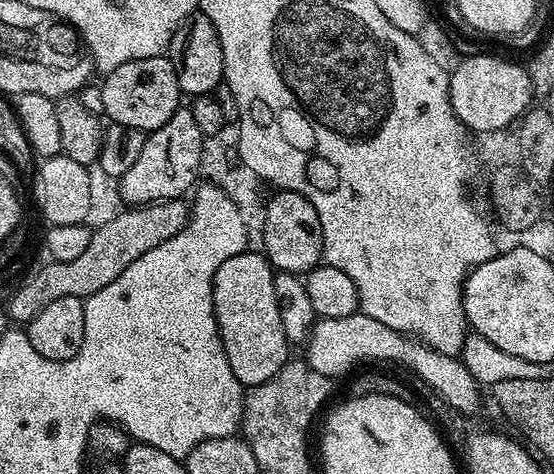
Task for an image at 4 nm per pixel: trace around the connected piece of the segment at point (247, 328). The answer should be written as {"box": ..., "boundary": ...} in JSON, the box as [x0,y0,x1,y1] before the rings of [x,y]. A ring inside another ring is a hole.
{"box":[213,251,289,386],"boundary":[[[246,251],[229,258],[229,262],[221,262],[213,278],[213,310],[219,337],[225,346],[225,358],[229,358],[229,367],[245,386],[269,382],[269,378],[273,378],[273,374],[277,374],[277,370],[281,370],[281,366],[285,366],[289,359],[289,341],[285,326],[281,326],[281,310],[277,306],[277,294],[273,290],[275,274],[276,269],[272,268],[263,252]]]}

